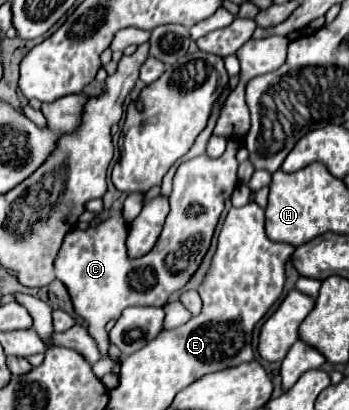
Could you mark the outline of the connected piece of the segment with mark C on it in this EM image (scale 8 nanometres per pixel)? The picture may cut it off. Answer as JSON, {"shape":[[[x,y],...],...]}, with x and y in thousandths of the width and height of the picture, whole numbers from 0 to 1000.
{"shape":[[[765,90],[765,95],[719,95],[708,110],[691,115],[691,193],[685,207],[650,237],[645,256],[633,261],[633,280],[616,305],[616,324],[650,334],[656,359],[628,388],[570,378],[542,393],[524,393],[507,407],[493,471],[484,478],[484,524],[436,612],[387,637],[364,627],[364,607],[358,607],[364,549],[352,529],[318,529],[278,554],[255,554],[249,563],[209,559],[186,578],[169,627],[158,637],[163,680],[192,695],[215,744],[215,763],[255,788],[255,812],[284,837],[295,871],[312,866],[312,822],[301,805],[307,783],[341,773],[352,754],[381,744],[467,749],[490,724],[490,715],[513,710],[559,666],[559,656],[576,646],[576,632],[599,607],[645,490],[650,480],[662,480],[679,451],[673,373],[685,363],[685,339],[713,315],[713,261],[702,251],[702,207],[713,193],[736,183],[788,173],[822,139],[822,110],[828,100],[817,90]]]}

